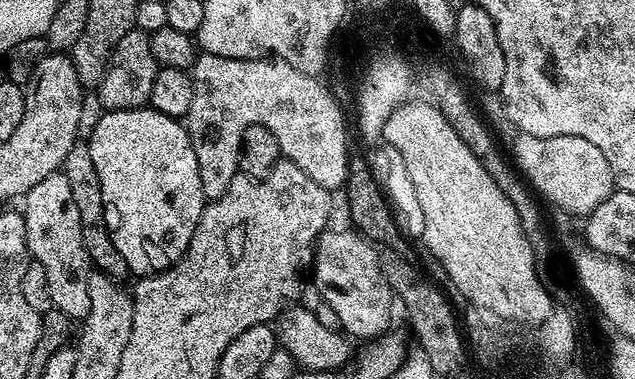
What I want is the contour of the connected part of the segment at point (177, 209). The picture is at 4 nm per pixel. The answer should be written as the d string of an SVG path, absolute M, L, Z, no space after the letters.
M152 108L110 110L100 116L87 145L95 172L99 172L99 188L103 188L105 226L130 275L161 274L187 253L191 236L195 236L195 228L207 205L203 184L199 181L199 160L195 160L188 129L178 119L163 116L163 112Z

